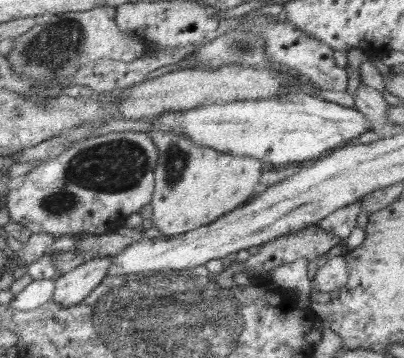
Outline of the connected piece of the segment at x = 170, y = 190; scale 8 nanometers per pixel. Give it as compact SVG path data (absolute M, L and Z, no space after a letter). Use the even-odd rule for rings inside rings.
M149 119L109 120L89 137L122 131L148 133L159 148L160 162L156 168L156 192L151 204L153 207L151 219L153 226L167 238L207 226L224 214L243 207L255 192L257 184L261 182L263 163L260 160L198 145L183 133L160 131Z

